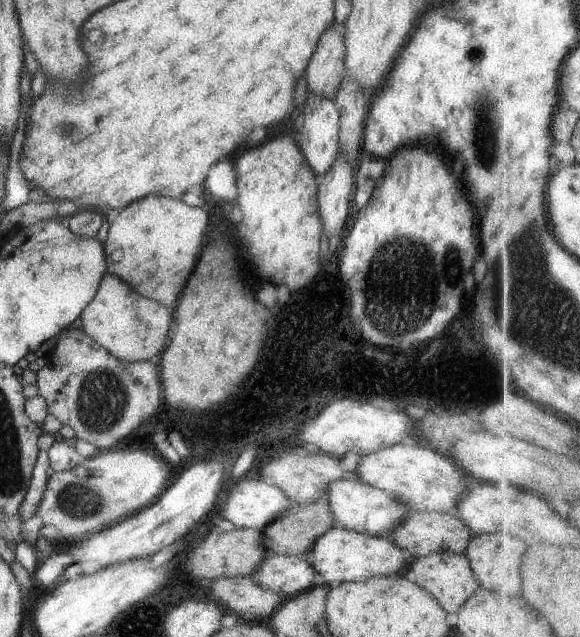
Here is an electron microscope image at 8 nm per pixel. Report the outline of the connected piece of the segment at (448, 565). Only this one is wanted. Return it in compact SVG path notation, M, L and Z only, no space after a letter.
M434 552L434 554L422 556L422 558L413 559L407 572L410 580L416 582L424 590L428 590L428 594L432 594L436 598L438 604L448 615L456 614L456 610L460 610L460 606L464 606L464 602L480 587L479 580L474 578L475 574L464 553Z

